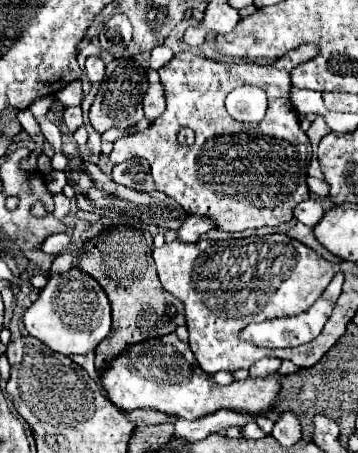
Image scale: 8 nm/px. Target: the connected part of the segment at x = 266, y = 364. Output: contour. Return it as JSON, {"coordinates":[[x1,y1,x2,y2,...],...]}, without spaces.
{"coordinates":[[261,358,249,368,249,372,251,372,253,378,265,378,265,376,275,374,279,366,281,366,279,358]]}

